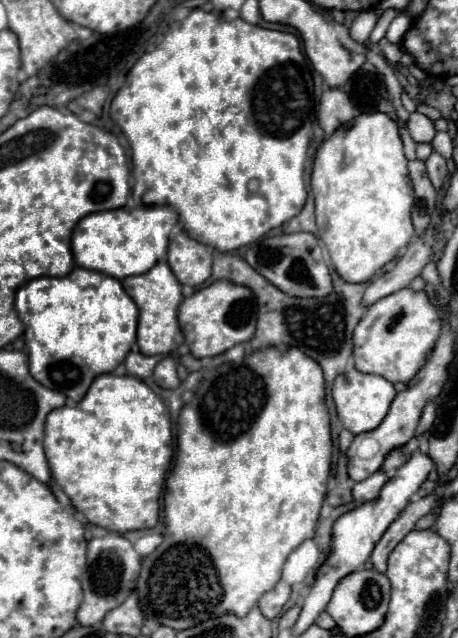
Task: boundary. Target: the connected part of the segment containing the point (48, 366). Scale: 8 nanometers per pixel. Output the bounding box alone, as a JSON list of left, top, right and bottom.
[16,268,136,402]

